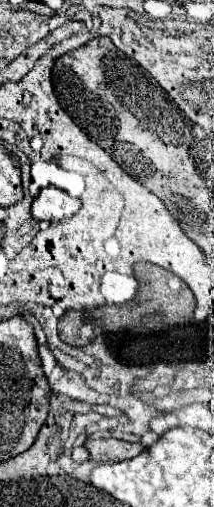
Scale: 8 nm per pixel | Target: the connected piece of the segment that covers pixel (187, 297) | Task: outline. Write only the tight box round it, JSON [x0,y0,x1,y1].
[58,263,196,345]

